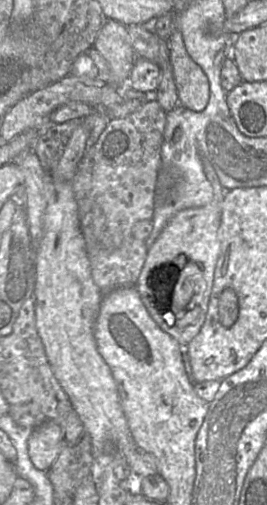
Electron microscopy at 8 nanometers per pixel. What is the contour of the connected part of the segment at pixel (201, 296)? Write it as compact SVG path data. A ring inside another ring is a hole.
M202 157L201 161L206 177L213 187L213 201L203 207L180 210L170 218L156 241L148 249L145 263L136 283L140 298L150 316L163 331L171 335L183 348L200 332L206 319L214 284L215 268L220 255L219 228L222 203L226 191L230 191L221 186L218 175L208 158ZM169 263L176 266L184 266L187 263L187 267L183 268L180 273L176 273L175 279L171 283L168 282L169 277L166 278L167 271L156 275L160 266ZM162 291L166 293L164 296L162 296ZM161 296L162 305L159 305ZM183 303L188 303L187 312L178 322L178 325L173 325L167 317L166 311L173 313L174 309Z

